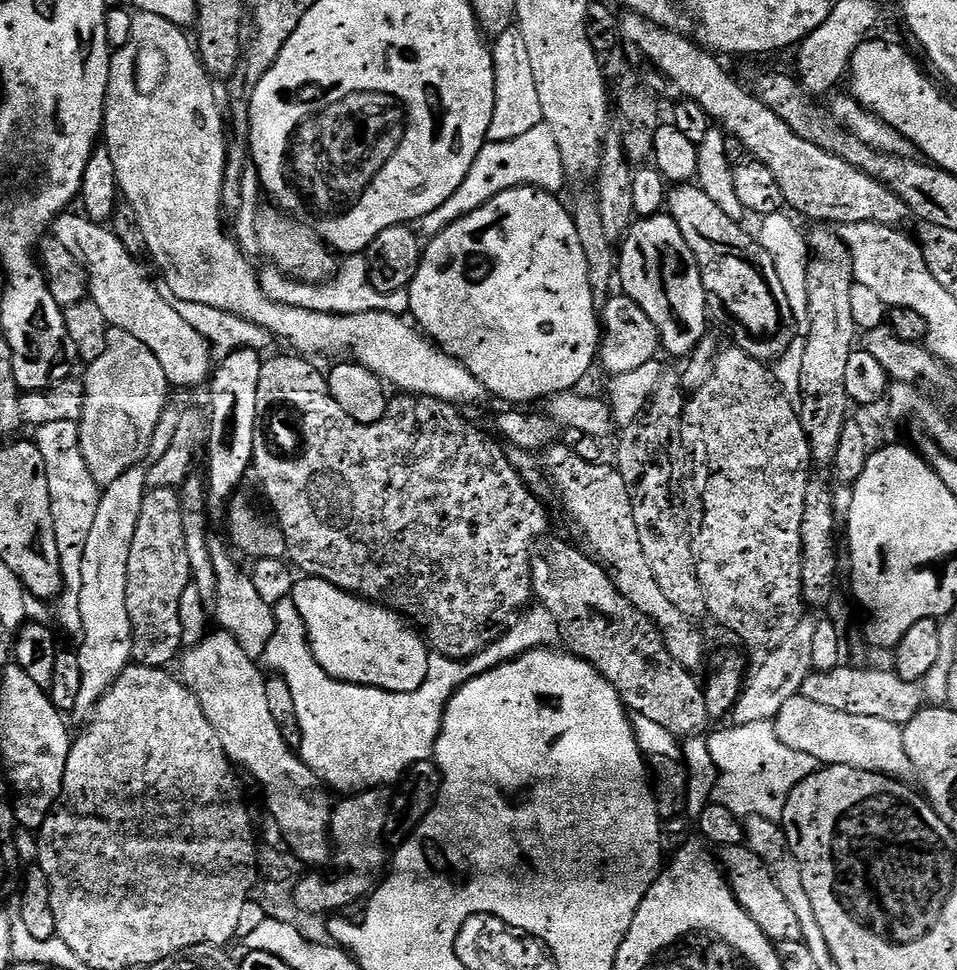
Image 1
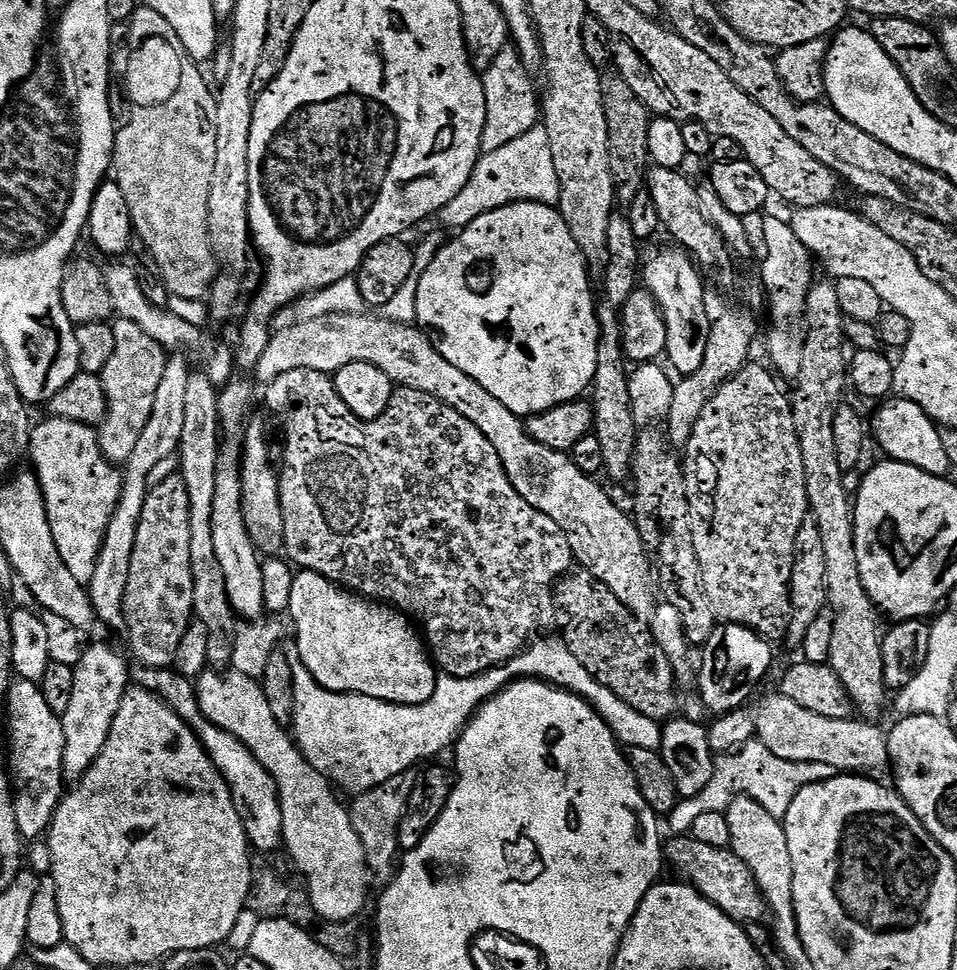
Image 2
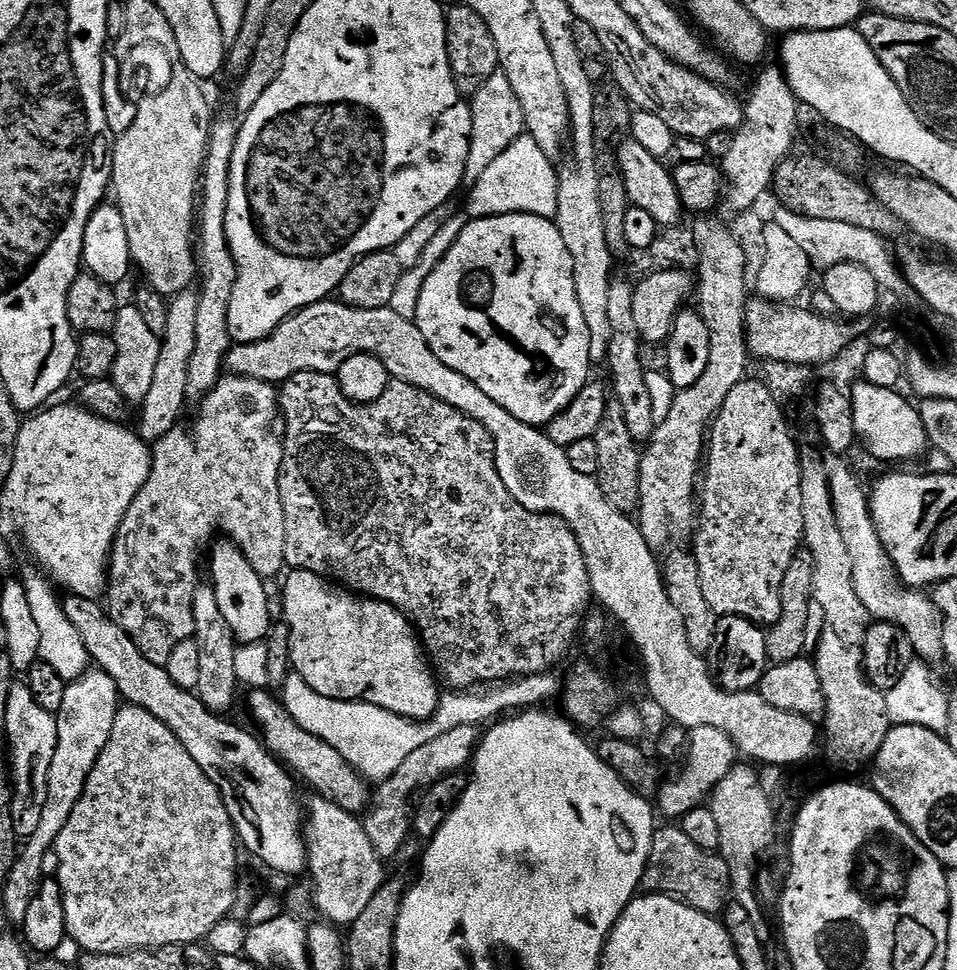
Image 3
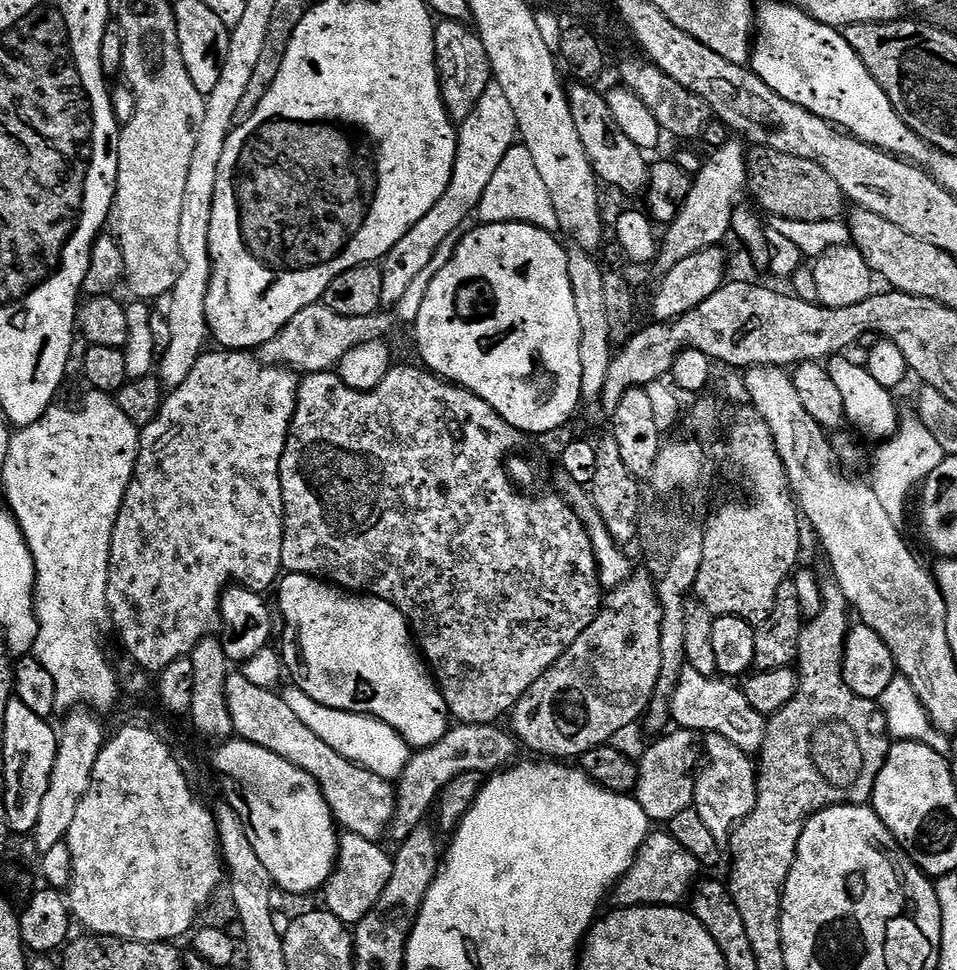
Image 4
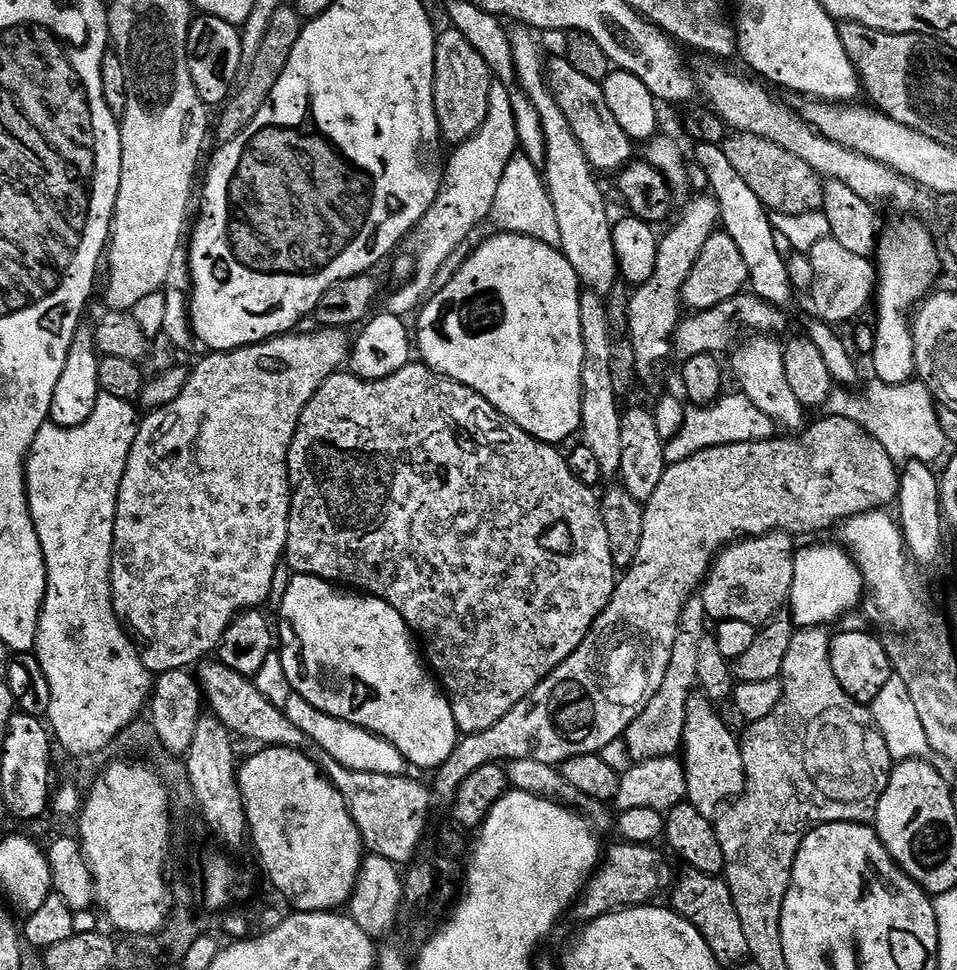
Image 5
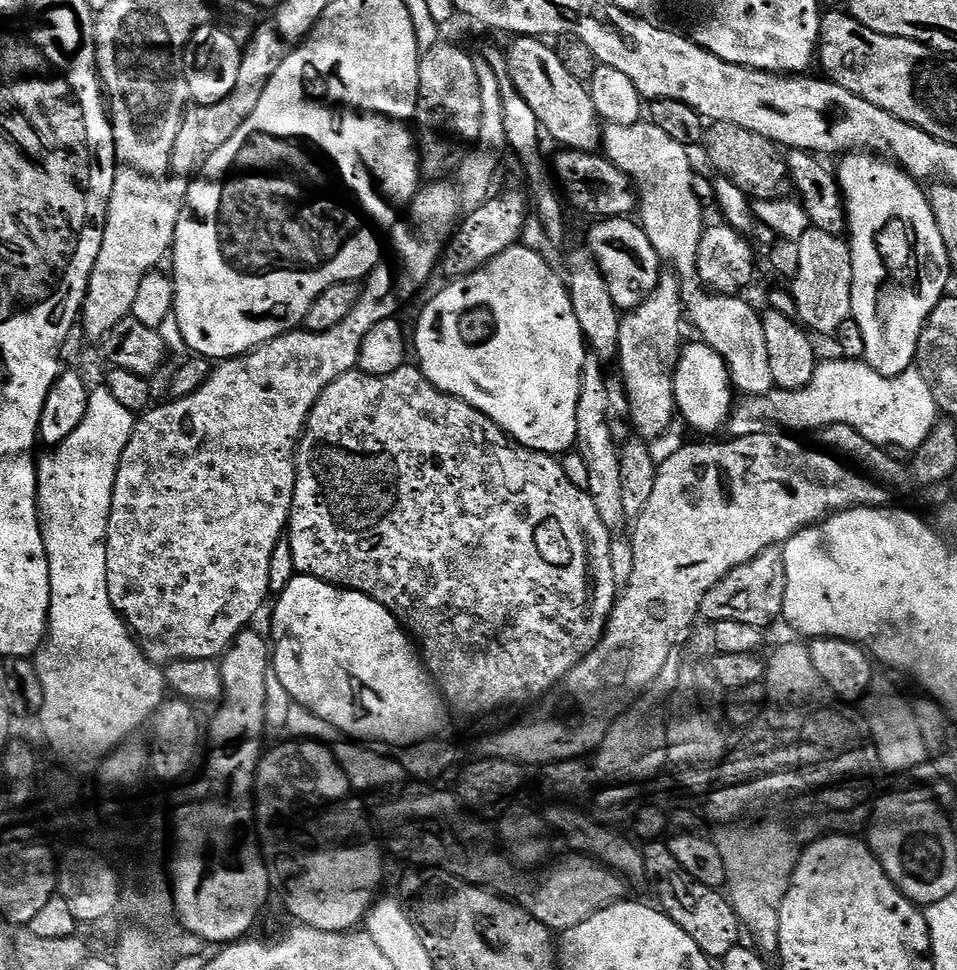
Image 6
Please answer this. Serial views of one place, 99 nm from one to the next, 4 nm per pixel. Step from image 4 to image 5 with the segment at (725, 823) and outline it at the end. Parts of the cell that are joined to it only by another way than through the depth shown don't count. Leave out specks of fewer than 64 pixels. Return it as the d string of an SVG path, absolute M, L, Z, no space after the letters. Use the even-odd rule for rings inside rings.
M704 694L688 697L682 745L682 763L686 774L686 800L698 814L712 818L744 790L744 763L741 741L728 729L728 724L712 710L713 705Z

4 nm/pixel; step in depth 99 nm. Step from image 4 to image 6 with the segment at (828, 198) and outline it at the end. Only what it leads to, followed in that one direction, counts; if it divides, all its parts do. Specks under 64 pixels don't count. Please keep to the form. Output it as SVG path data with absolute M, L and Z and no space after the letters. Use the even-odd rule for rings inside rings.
M712 122L707 125L702 142L708 147L708 156L717 168L716 172L732 180L750 197L756 200L783 200L793 195L788 161L773 140L762 138L762 134L754 134L754 130L734 126L734 122Z

